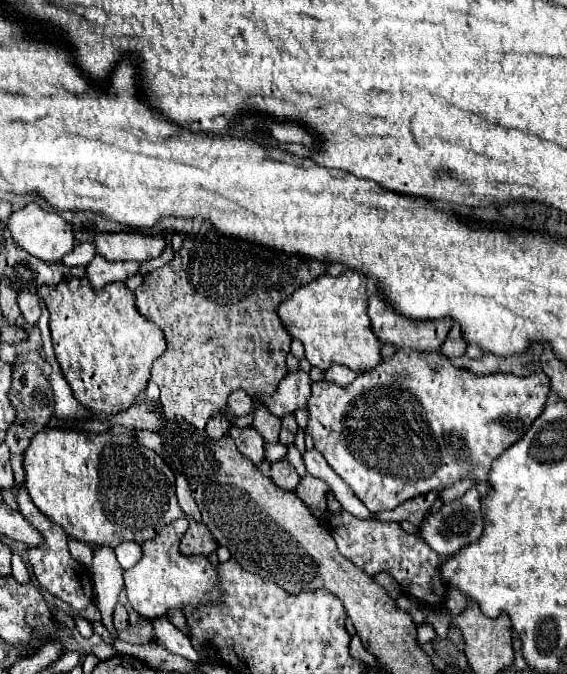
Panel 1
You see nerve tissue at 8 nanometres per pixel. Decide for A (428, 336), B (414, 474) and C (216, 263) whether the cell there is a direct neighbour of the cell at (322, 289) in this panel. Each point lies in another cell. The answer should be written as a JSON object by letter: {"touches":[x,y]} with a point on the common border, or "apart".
{"A":{"touches":[371,324]},"B":{"touches":[370,368]},"C":{"touches":[290,296]}}

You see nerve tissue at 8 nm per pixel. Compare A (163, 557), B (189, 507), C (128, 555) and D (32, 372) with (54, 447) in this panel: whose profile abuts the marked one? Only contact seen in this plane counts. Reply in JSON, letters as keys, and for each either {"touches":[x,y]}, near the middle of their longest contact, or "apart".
{"A":{"touches":[162,528]},"B":{"touches":[177,498]},"C":{"touches":[128,541]},"D":{"touches":[24,454]}}

